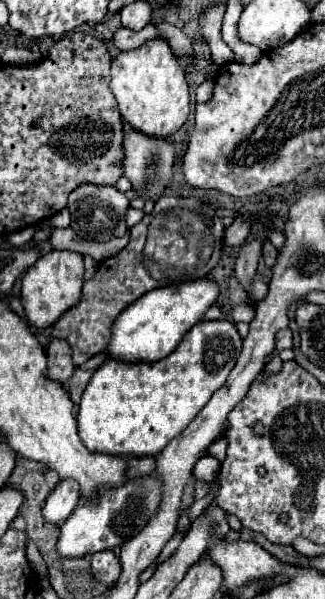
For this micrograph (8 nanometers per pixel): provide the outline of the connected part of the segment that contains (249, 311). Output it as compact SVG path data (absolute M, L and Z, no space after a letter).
M250 303L238 305L238 307L232 311L232 319L234 319L234 321L246 321L246 323L250 323L250 321L254 319L254 305L250 305Z

